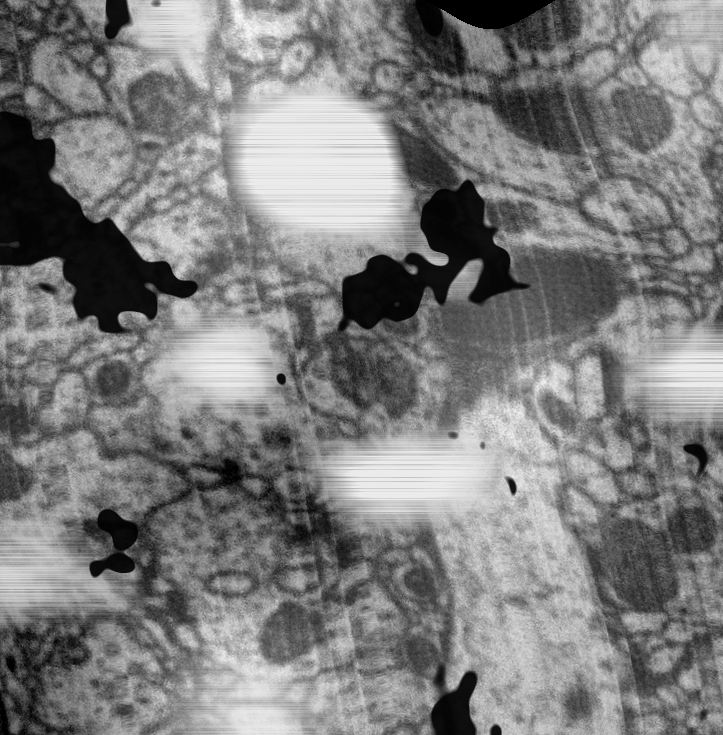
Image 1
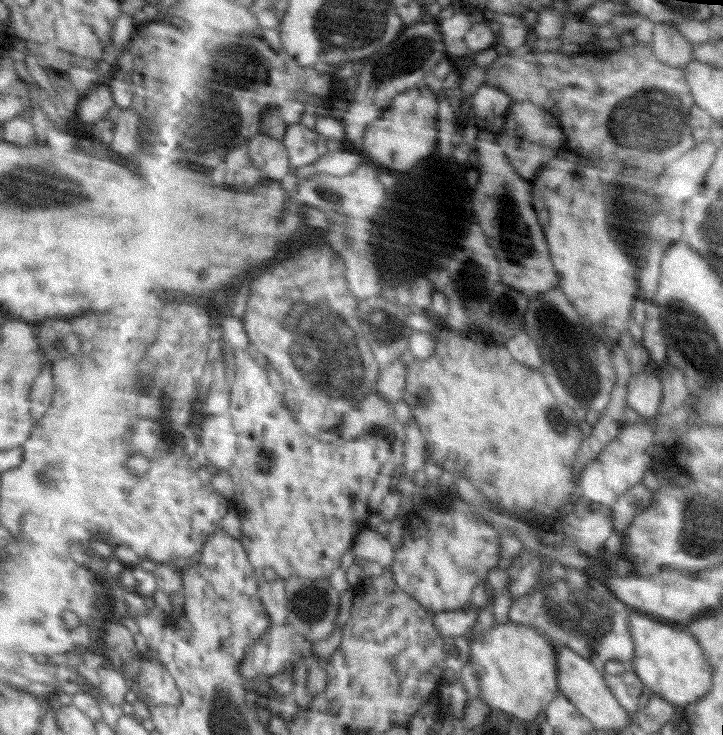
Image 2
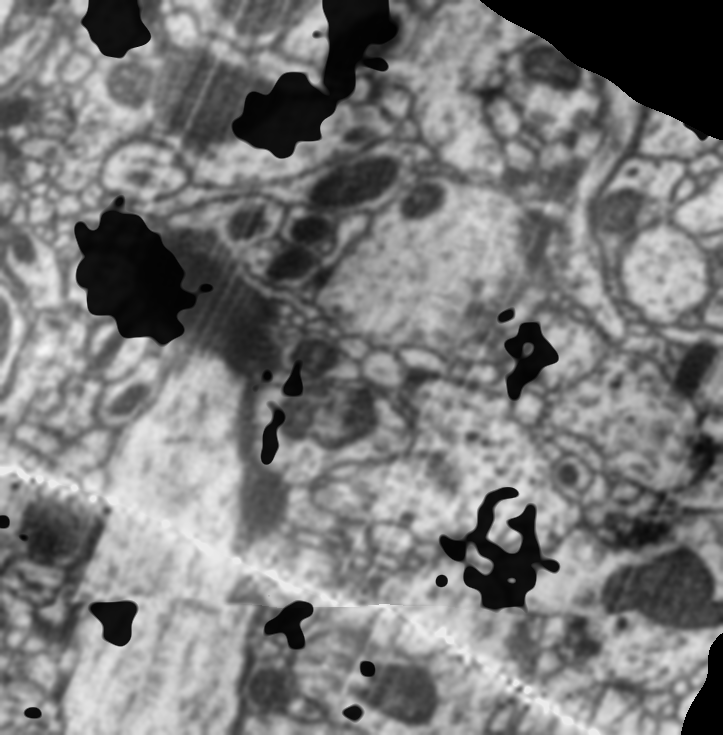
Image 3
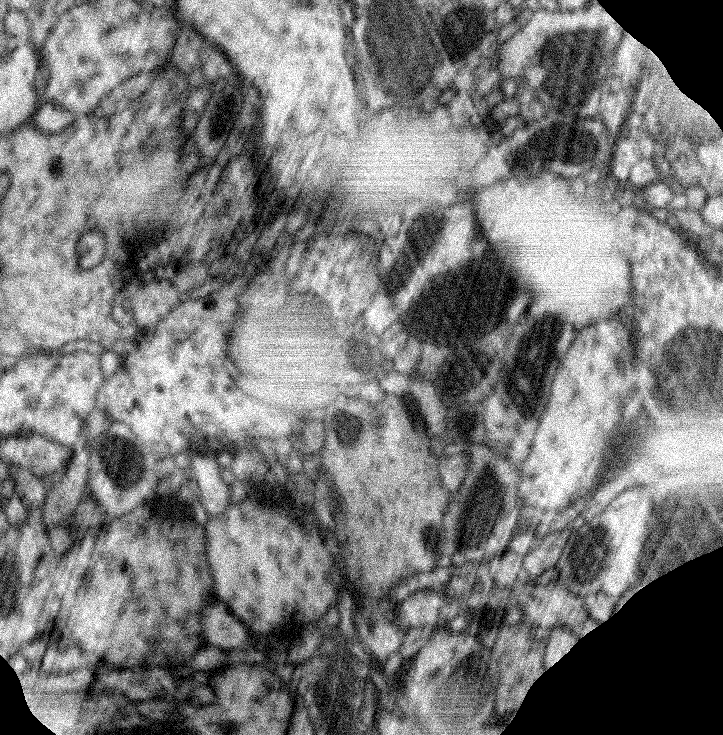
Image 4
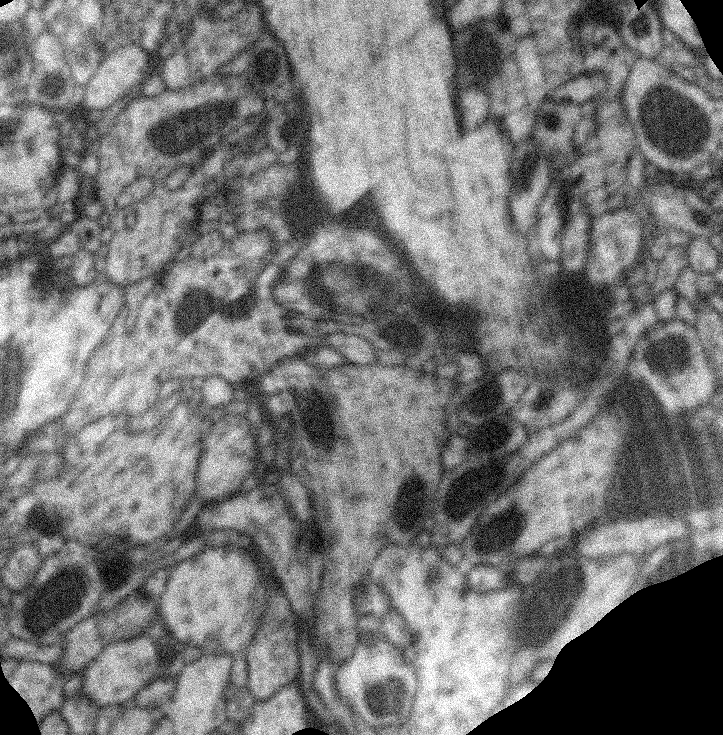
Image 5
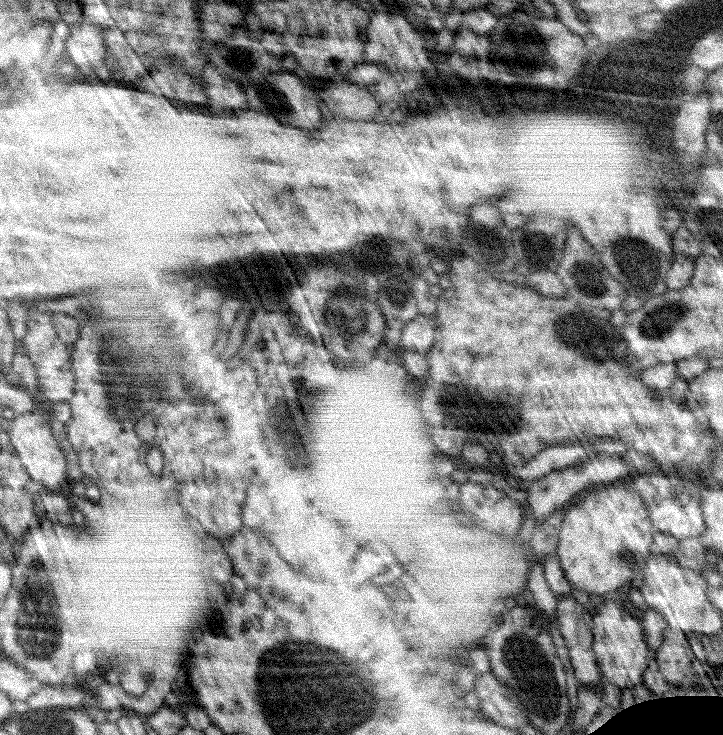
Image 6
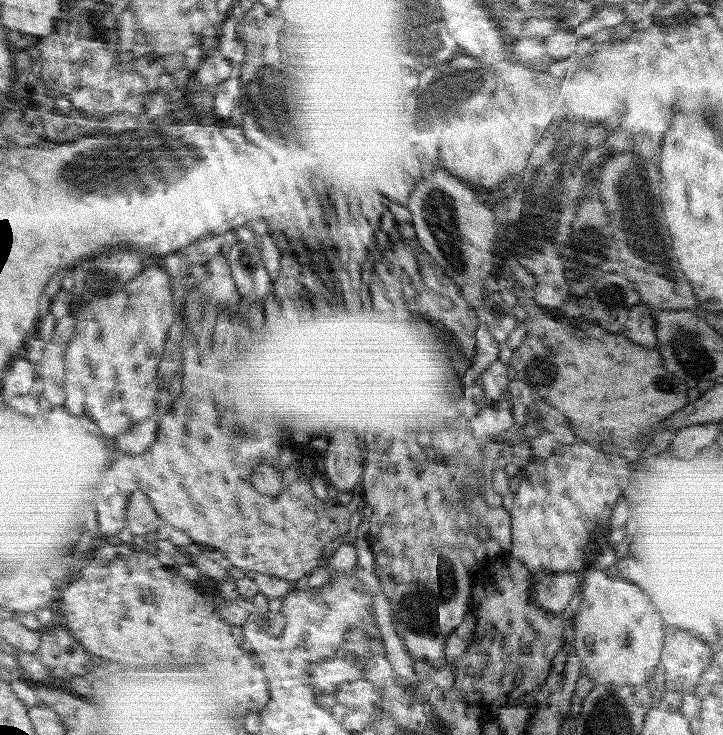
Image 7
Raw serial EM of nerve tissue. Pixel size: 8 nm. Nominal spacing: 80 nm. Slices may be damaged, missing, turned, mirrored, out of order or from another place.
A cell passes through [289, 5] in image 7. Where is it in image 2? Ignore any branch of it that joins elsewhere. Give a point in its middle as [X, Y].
[229, 17]

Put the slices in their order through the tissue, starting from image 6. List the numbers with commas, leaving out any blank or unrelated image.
6, 5, 3, 1, 2, 4, 7

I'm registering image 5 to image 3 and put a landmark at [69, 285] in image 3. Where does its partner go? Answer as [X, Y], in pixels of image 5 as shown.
[629, 214]

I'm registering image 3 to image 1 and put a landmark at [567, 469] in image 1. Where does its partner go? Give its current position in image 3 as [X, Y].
[116, 446]

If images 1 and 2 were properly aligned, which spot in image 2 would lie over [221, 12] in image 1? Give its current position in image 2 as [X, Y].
[676, 574]

